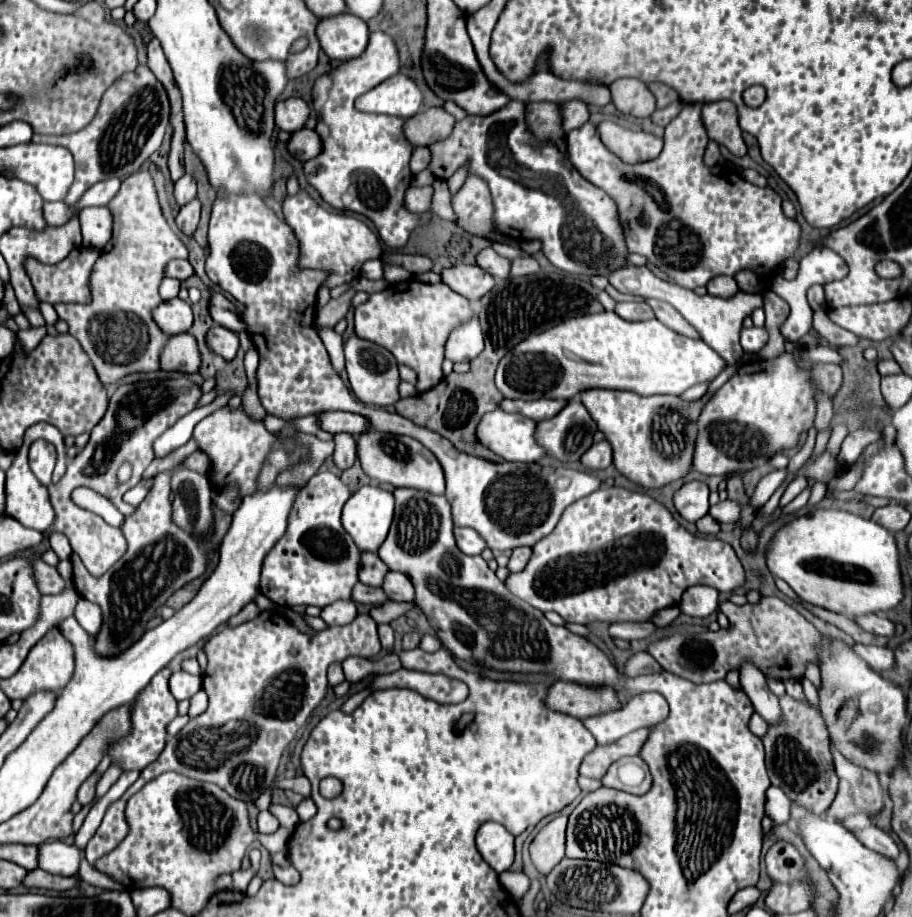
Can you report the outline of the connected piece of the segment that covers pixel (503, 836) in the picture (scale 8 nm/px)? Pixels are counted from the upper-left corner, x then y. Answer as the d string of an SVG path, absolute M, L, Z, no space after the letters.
M486 822L476 834L476 848L498 874L514 862L514 836L498 822Z

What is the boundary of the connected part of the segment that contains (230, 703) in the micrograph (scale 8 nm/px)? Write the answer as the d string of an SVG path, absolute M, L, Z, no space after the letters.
M276 610L260 612L254 620L244 622L236 628L224 626L216 636L212 636L206 642L206 656L208 656L208 668L204 674L204 690L208 694L208 708L204 714L192 718L178 736L170 738L166 742L166 748L162 750L160 758L152 764L148 764L140 778L124 792L122 798L112 802L104 814L104 820L96 834L90 838L84 858L90 866L94 866L102 856L112 852L122 838L128 834L128 822L124 818L124 806L132 794L136 794L146 782L152 778L164 774L164 772L178 772L182 776L200 780L200 782L212 782L226 790L232 798L238 800L256 800L260 794L264 794L276 776L280 758L284 754L284 748L290 746L296 732L306 724L312 710L326 698L328 694L328 682L326 682L326 670L334 662L344 662L348 656L360 656L360 658L374 658L380 652L380 640L376 632L376 622L368 614L358 614L350 624L346 626L330 626L328 630L320 632L318 636L310 638L302 632L298 632L294 626L290 626L284 616Z

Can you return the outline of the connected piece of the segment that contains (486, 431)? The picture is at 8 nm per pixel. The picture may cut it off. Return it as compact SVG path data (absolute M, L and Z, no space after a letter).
M494 410L484 416L482 424L478 424L478 440L486 444L490 450L500 454L508 462L538 462L546 458L546 450L536 442L534 438L536 422L522 416L522 414L510 414L504 410Z

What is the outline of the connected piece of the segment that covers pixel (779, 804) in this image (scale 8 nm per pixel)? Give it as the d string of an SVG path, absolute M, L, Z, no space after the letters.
M770 786L766 790L766 814L772 818L774 824L786 824L788 822L788 808L790 808L790 798L776 788Z

